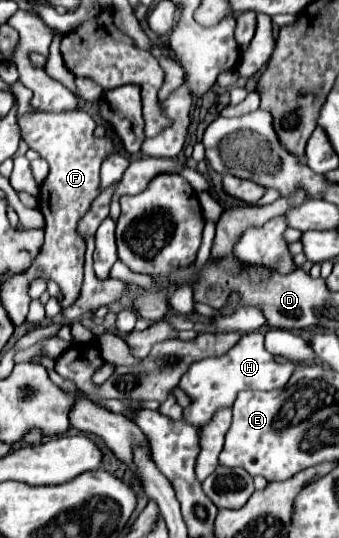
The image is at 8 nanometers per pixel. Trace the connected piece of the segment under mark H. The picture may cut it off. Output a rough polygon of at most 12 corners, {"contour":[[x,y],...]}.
{"contour":[[246,333],[228,353],[190,365],[178,387],[196,428],[240,391],[284,389],[294,369]]}

